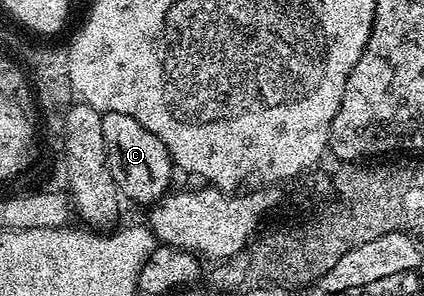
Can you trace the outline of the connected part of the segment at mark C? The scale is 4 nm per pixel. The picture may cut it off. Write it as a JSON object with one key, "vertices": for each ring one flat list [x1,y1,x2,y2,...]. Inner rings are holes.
{"vertices":[[106,111,102,114,101,120,103,141,107,145,107,161,118,192,126,200,129,198,133,203,146,205,164,199,170,190,169,182,173,179,173,171,175,172,175,164,169,156,167,145,163,145,163,141,159,141,159,137,151,133,151,129,143,129,143,125,135,121,135,117,127,117,127,113]]}

